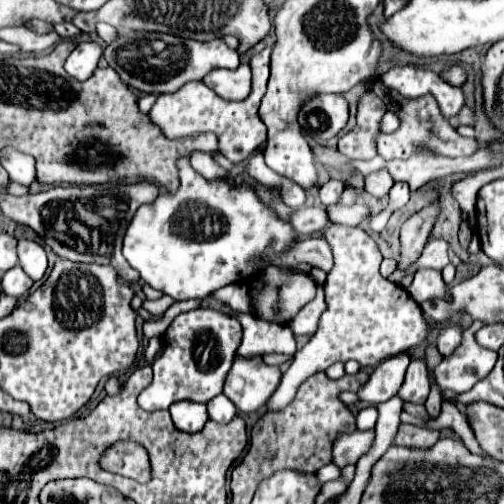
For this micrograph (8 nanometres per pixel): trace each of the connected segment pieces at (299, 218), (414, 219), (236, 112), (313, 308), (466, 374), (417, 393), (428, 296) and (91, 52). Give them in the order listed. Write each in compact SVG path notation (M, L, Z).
M304 206L290 216L290 224L298 234L312 234L324 230L328 224L328 210L324 206Z
M432 202L426 208L412 214L402 230L400 230L400 244L402 244L402 258L398 268L408 268L418 256L422 254L422 248L426 246L426 240L432 232L432 226L440 214L440 204Z
M270 48L252 56L252 92L242 102L222 100L214 90L204 86L204 82L188 82L178 92L160 94L154 108L150 110L152 122L156 122L168 138L184 138L198 132L214 132L218 136L220 152L234 164L246 160L260 144L266 142L266 126L258 116L260 100L266 94L268 74L270 74Z
M318 288L316 292L316 298L312 302L308 302L304 308L300 308L300 312L296 314L296 318L288 324L292 328L292 332L298 336L298 334L314 334L316 332L316 326L318 326L318 320L320 320L320 314L324 312L324 290Z
M474 321L462 334L460 346L434 368L434 380L442 392L450 390L454 394L464 394L494 368L496 352L474 340L474 332L484 325Z
M412 360L406 372L406 380L400 388L400 398L404 404L424 404L430 394L426 364L422 360Z
M422 268L416 272L412 284L408 286L408 294L412 294L412 298L416 298L418 304L422 304L426 300L434 300L434 298L452 302L448 298L448 286L444 284L442 274L438 270L430 270L430 268Z
M80 42L66 60L66 72L76 80L88 80L98 66L102 46L96 42Z

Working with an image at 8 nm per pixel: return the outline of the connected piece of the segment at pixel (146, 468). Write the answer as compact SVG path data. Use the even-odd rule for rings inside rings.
M116 442L110 448L106 448L102 464L108 472L128 476L134 480L148 480L150 478L150 462L148 452L144 446L136 442Z

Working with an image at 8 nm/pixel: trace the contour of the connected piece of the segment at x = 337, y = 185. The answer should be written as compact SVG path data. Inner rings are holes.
M330 180L330 182L326 182L326 184L320 188L320 200L322 200L322 204L334 204L334 202L340 198L342 188L344 188L344 184L342 184L340 180Z

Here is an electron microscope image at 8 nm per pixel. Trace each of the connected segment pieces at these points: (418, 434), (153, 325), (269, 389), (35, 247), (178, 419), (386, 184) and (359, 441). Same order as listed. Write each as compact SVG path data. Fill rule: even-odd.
M402 422L400 430L394 438L394 444L424 448L424 446L432 446L438 438L440 438L440 432L436 432L436 430L428 430L428 428L420 428L420 426L412 426L412 424Z
M184 300L184 302L176 302L174 306L170 306L166 310L166 314L158 320L150 320L150 322L144 322L144 334L148 338L154 338L154 336L162 336L164 330L170 326L170 322L180 314L180 312L188 312L188 310L194 310L194 308L200 308L202 306L202 300Z
M236 356L236 362L226 376L224 394L234 402L238 410L256 412L276 390L280 376L280 368L268 366L262 356Z
M18 240L18 264L24 268L24 272L32 278L32 280L40 280L48 268L48 260L46 260L46 252L44 248L34 242L34 240Z
M174 402L170 406L170 414L172 414L174 426L186 432L200 430L208 420L206 404L200 404L200 402Z
M374 172L374 174L366 176L362 190L372 196L386 196L390 192L392 184L394 184L394 180L386 172Z
M356 430L352 434L340 434L334 446L334 464L344 468L346 464L356 464L374 442L374 430Z

